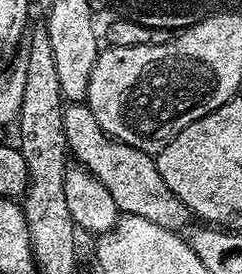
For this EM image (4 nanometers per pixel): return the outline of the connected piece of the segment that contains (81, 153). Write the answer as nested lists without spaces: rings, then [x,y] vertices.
[[[72,103],[65,108],[64,134],[68,152],[75,164],[91,171],[94,179],[98,179],[98,183],[110,191],[121,214],[138,215],[167,229],[184,231],[189,228],[188,220],[193,220],[194,214],[188,210],[186,203],[182,203],[182,199],[178,199],[178,195],[174,195],[174,191],[170,191],[170,187],[166,187],[166,179],[158,175],[155,156],[138,147],[115,141],[110,134],[102,131],[88,104]]]

